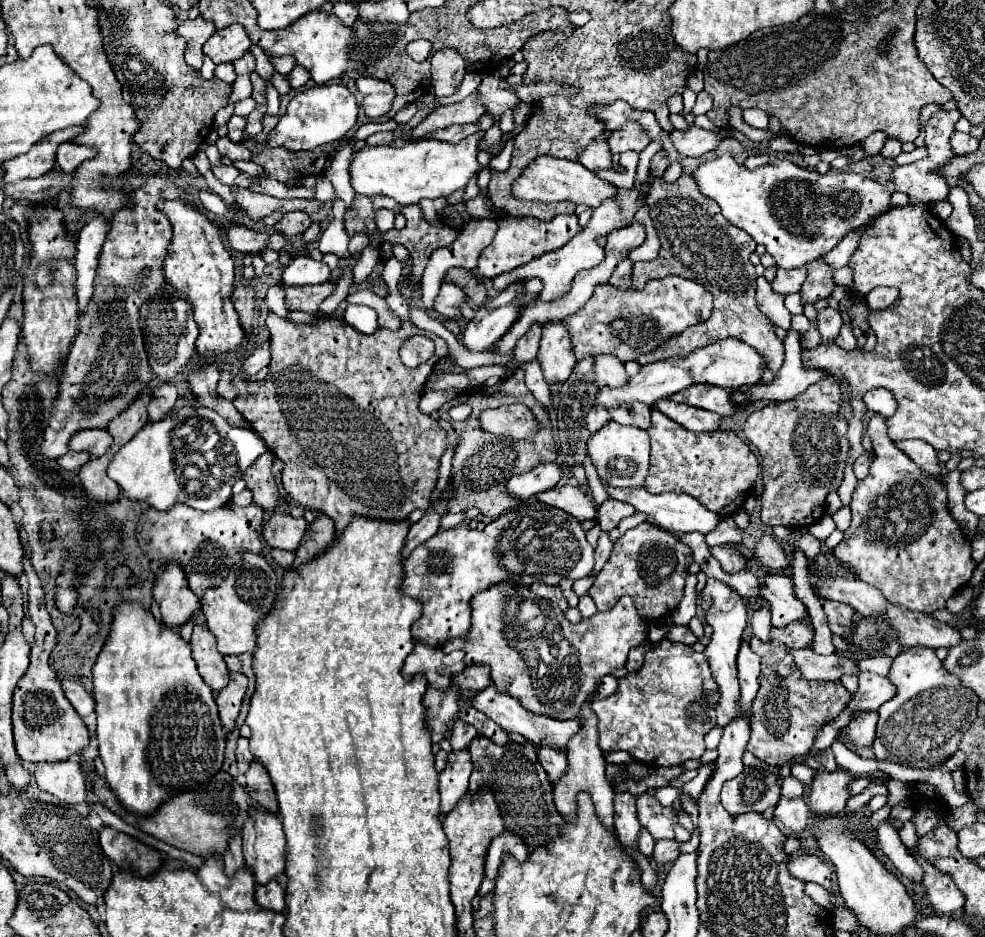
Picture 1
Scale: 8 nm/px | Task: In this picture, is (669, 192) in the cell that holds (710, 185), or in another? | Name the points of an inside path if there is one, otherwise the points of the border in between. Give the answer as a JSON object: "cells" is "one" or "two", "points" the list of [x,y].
{"cells":"two","points":[[716,159],[701,163],[695,169],[693,177],[697,182],[700,192],[705,197],[713,199],[719,205],[721,211]]}

